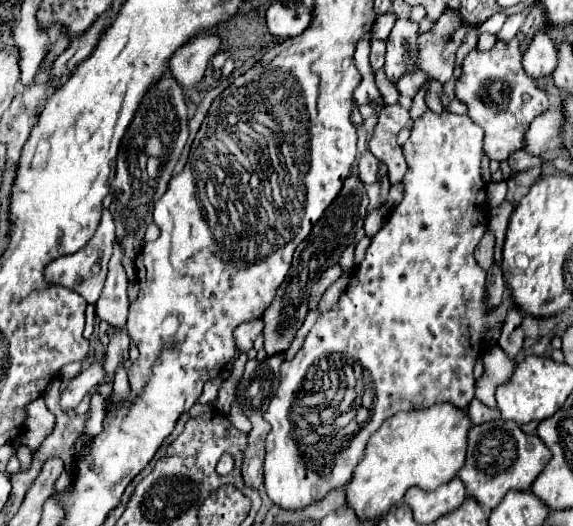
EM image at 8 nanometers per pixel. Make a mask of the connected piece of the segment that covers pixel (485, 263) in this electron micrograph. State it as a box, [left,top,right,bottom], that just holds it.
[474,230,494,270]

